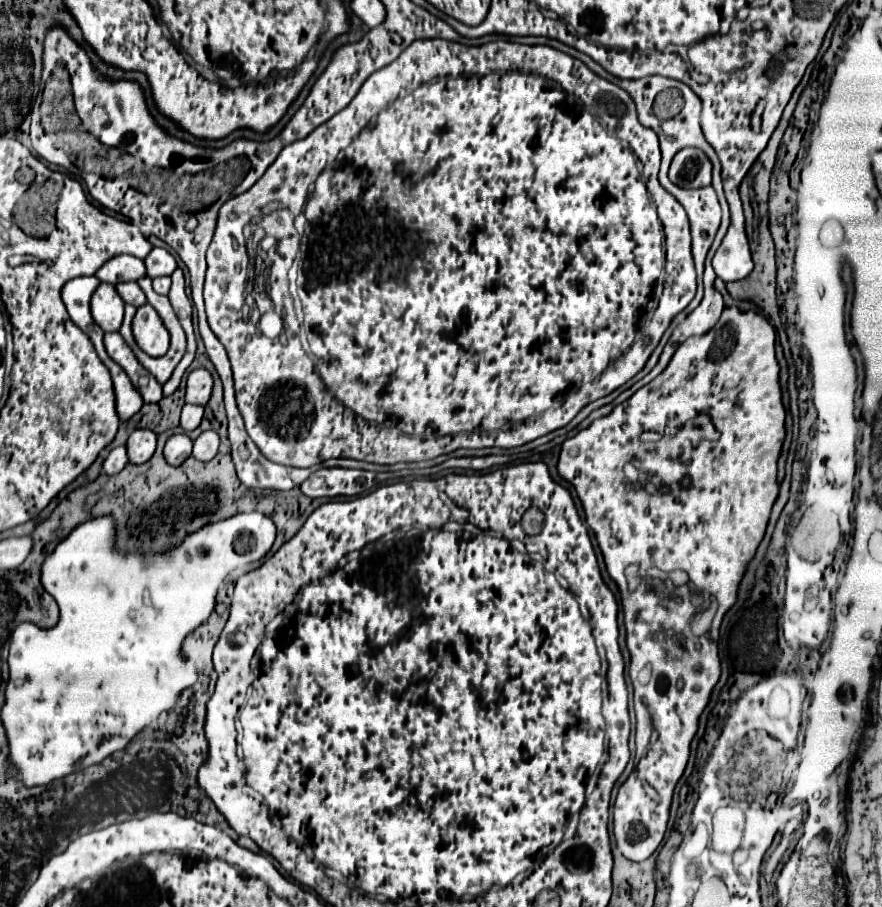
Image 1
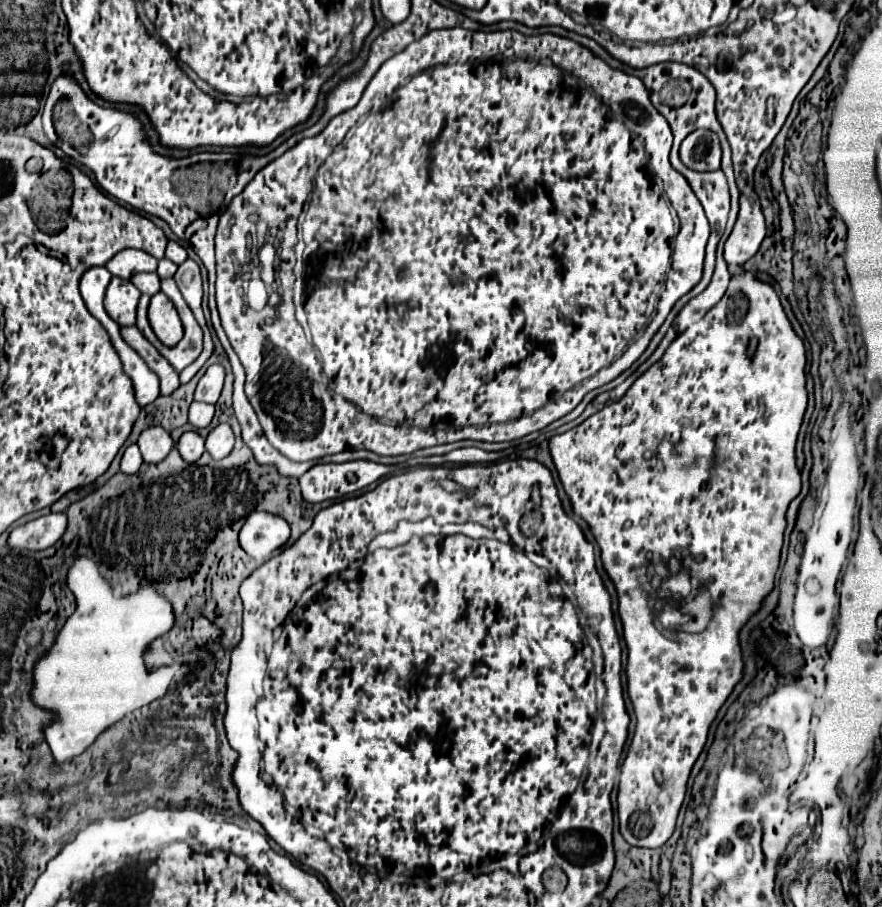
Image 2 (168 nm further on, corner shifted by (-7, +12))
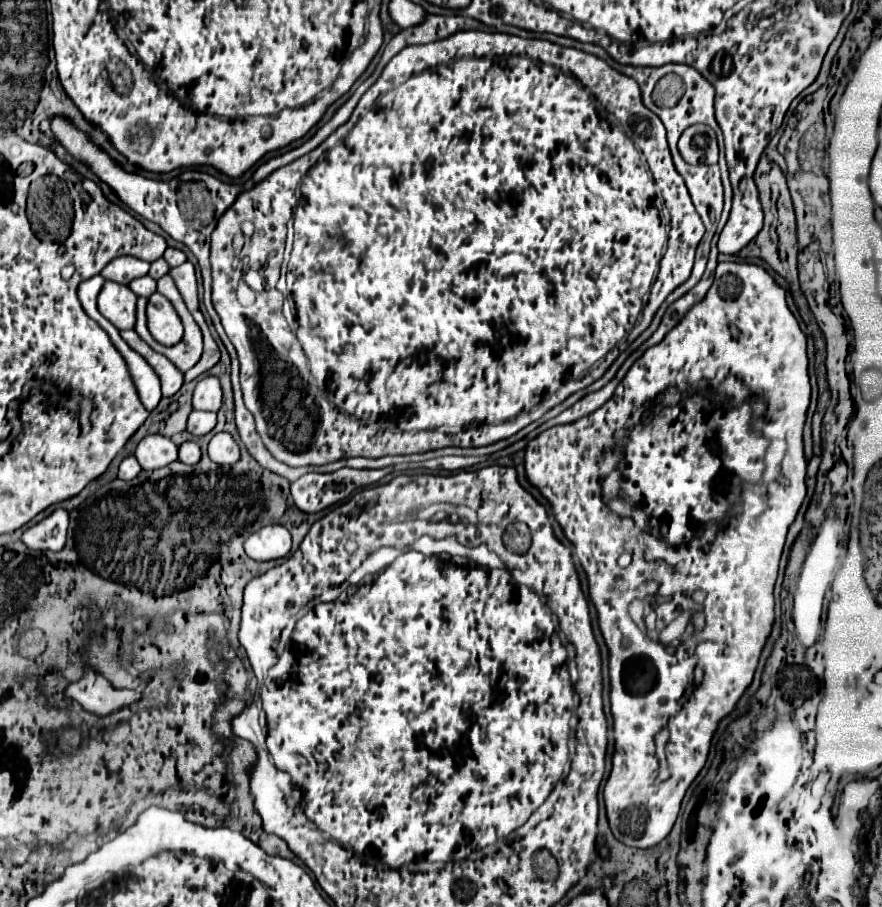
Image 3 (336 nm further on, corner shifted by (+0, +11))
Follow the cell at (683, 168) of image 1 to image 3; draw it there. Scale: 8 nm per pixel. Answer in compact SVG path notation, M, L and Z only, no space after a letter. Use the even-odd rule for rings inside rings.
M706 124L686 128L680 136L678 150L688 164L718 164L716 134Z

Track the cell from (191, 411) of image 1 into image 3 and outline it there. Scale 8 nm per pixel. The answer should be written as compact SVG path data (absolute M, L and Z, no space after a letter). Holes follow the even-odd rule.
M192 412L188 418L188 432L194 436L204 436L216 426L216 414L214 412Z

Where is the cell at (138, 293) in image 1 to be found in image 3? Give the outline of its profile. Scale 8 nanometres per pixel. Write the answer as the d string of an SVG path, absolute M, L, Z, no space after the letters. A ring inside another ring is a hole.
M142 276L142 278L136 278L130 282L130 290L136 294L136 296L144 296L144 298L150 298L154 292L156 292L156 280L150 278L150 276Z

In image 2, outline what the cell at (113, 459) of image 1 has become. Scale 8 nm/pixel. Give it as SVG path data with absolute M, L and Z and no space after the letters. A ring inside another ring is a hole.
M129 445L121 457L121 471L123 473L137 473L143 463L143 457L139 453L137 445Z

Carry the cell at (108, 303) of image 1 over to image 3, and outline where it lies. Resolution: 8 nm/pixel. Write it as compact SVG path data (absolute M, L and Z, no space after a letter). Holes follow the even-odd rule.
M106 282L98 294L98 310L118 330L132 330L136 324L136 294L118 282Z

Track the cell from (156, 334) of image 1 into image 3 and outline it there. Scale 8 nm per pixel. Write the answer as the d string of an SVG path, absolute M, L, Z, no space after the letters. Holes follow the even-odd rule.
M158 292L148 298L148 330L164 346L174 346L184 334L174 306Z

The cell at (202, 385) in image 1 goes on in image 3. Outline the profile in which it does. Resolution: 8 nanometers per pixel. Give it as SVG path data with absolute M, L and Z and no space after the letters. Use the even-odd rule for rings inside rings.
M206 376L198 382L192 398L194 410L206 410L206 412L218 412L222 406L222 388L220 380L216 376Z

